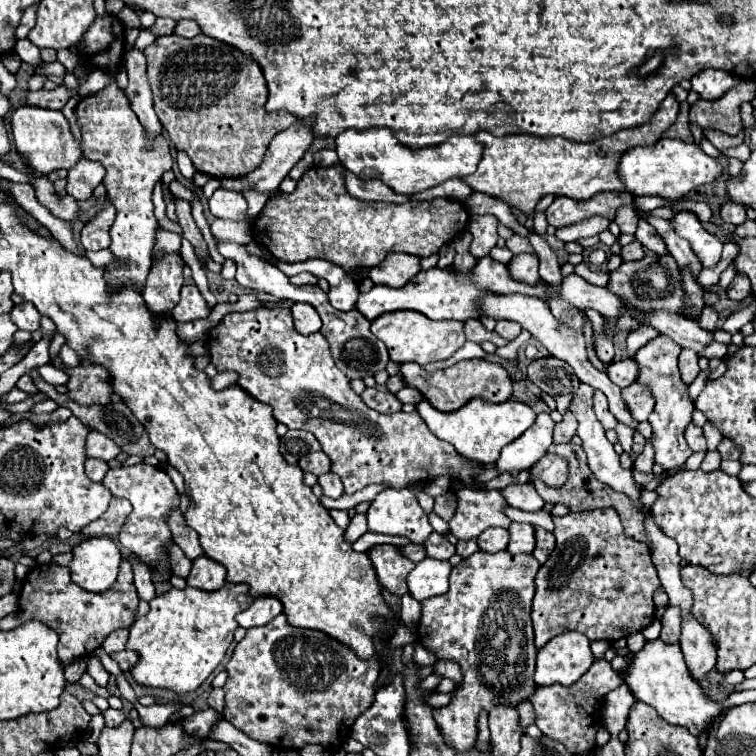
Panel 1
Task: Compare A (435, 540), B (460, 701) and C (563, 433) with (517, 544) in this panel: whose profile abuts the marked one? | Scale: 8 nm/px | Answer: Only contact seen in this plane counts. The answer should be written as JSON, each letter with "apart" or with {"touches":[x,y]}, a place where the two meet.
{"A":"apart","B":{"touches":[518,553]},"C":"apart"}

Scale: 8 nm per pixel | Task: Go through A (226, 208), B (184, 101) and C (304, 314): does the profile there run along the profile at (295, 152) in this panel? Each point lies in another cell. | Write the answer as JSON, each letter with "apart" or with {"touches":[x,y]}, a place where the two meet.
{"A":{"touches":[231,190]},"B":{"touches":[262,157]},"C":"apart"}

